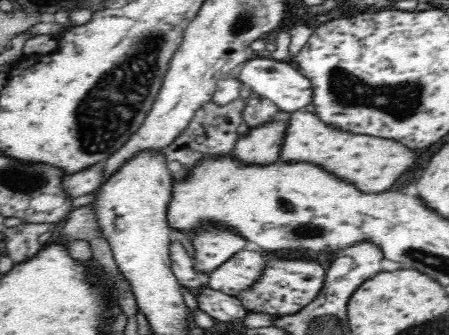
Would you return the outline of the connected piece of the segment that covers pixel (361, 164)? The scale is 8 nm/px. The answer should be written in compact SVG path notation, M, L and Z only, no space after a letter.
M312 109L298 110L288 116L285 142L280 150L280 160L315 162L343 180L351 180L363 192L385 192L395 186L405 174L417 164L417 152L409 150L401 142L387 138L371 138L363 134L341 132L331 124L323 122Z

